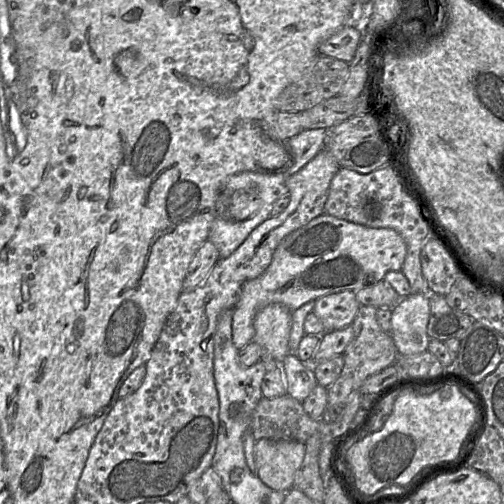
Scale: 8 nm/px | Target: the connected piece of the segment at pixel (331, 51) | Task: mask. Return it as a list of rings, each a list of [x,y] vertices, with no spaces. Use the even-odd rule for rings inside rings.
[[[345,24],[319,44],[318,53],[319,55],[330,56],[350,63],[355,55],[360,39],[361,33],[349,24]]]

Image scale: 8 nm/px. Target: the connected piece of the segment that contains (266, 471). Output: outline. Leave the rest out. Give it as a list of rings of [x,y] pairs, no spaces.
[[[288,439],[255,441],[254,458],[257,476],[269,488],[289,491],[304,459],[305,445]]]

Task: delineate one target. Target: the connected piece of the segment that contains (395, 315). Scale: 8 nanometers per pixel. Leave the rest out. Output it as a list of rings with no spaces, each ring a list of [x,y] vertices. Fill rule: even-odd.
[[[428,291],[401,298],[392,309],[390,335],[399,356],[416,355],[427,350],[429,314]]]

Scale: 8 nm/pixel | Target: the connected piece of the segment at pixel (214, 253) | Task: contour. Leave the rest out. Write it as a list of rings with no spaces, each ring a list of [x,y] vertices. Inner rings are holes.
[[[206,240],[189,264],[182,284],[182,292],[190,291],[200,285],[219,259],[219,252],[216,246],[211,241]]]

